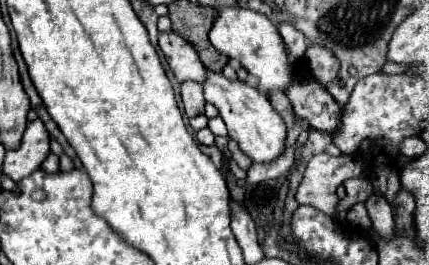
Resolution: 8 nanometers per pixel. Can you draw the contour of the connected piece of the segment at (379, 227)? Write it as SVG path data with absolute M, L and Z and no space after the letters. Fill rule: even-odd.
M371 195L365 201L365 205L367 205L367 211L373 221L375 231L383 239L391 239L393 231L395 231L395 221L393 221L393 211L391 211L391 205L387 203L387 199L381 195Z

